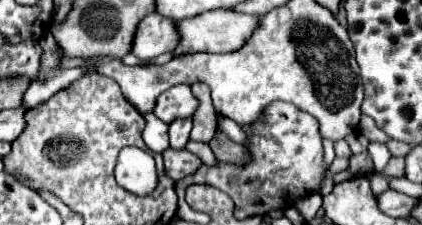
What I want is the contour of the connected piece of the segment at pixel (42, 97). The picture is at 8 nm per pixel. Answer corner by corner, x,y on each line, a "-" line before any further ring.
43,34
39,44
43,48
41,68
23,96
23,104
29,108
43,104
53,94
57,94
61,88
67,88
71,82
75,82
75,78
85,74
81,68
69,70
61,66
61,54
57,52
57,42
51,34

